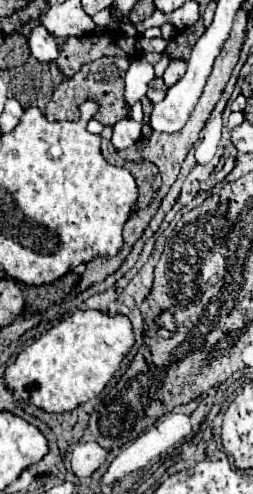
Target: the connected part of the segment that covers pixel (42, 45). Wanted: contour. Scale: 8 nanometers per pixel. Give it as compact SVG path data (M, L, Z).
M38 24L30 36L28 36L28 46L30 46L30 52L34 58L38 58L40 62L52 62L56 60L58 56L58 46L54 42L54 38L50 36L50 32Z

